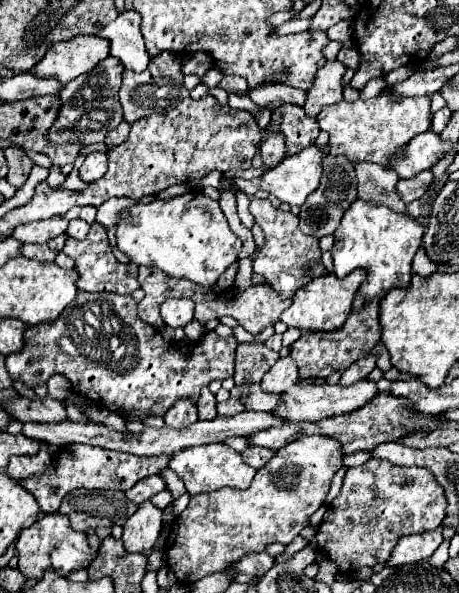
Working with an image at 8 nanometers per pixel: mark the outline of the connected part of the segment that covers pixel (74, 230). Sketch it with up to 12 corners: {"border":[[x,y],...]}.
{"border":[[71,220],[67,234],[83,240],[89,226],[83,220]]}

